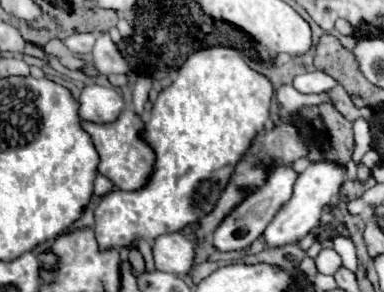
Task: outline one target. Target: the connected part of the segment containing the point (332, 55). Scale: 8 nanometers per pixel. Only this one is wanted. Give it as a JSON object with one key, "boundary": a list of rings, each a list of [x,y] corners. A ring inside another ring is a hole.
{"boundary":[[[331,34],[323,36],[317,46],[319,70],[331,74],[347,92],[355,92],[355,86],[363,86],[363,74],[349,50],[345,50],[339,40]]]}

